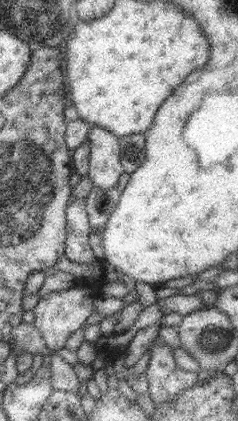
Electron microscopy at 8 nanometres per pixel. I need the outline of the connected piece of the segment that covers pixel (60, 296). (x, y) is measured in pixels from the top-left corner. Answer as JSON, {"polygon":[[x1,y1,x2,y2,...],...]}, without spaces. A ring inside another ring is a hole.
{"polygon":[[97,277,76,278,74,284,61,291,52,291,39,299,33,308,34,321,32,326,36,327,44,339,45,346,52,352,60,350,65,346,67,338,74,332,79,331,83,323,94,311,94,298,102,297,102,279]]}

